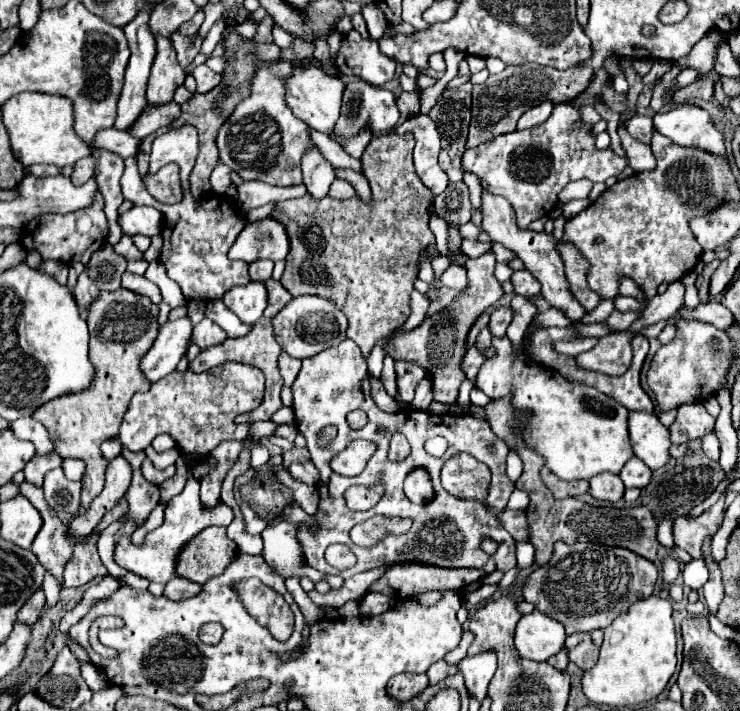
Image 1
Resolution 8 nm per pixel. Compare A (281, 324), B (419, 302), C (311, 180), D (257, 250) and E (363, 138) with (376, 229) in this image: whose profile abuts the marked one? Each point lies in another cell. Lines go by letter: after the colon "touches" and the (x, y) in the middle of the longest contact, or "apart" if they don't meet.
A: touches (334, 306)
B: touches (410, 309)
C: touches (316, 199)
D: touches (287, 233)
E: touches (366, 147)

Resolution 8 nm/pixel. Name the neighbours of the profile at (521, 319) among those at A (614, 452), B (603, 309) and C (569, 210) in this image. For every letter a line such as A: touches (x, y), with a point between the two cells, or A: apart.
A: touches (521, 340)
B: apart
C: apart

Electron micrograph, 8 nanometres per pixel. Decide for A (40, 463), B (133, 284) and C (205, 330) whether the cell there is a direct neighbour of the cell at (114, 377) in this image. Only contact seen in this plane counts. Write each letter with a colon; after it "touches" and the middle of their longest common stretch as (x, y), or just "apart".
A: touches (58, 455)
B: touches (140, 295)
C: apart

